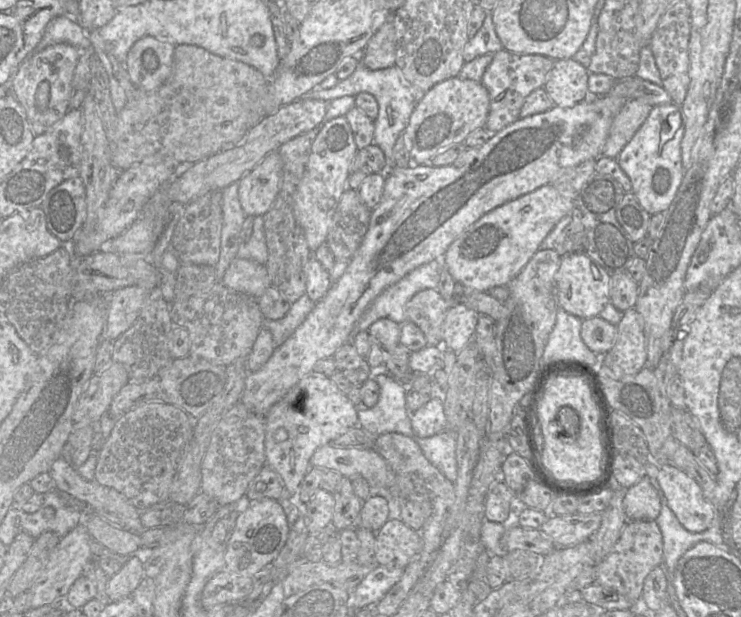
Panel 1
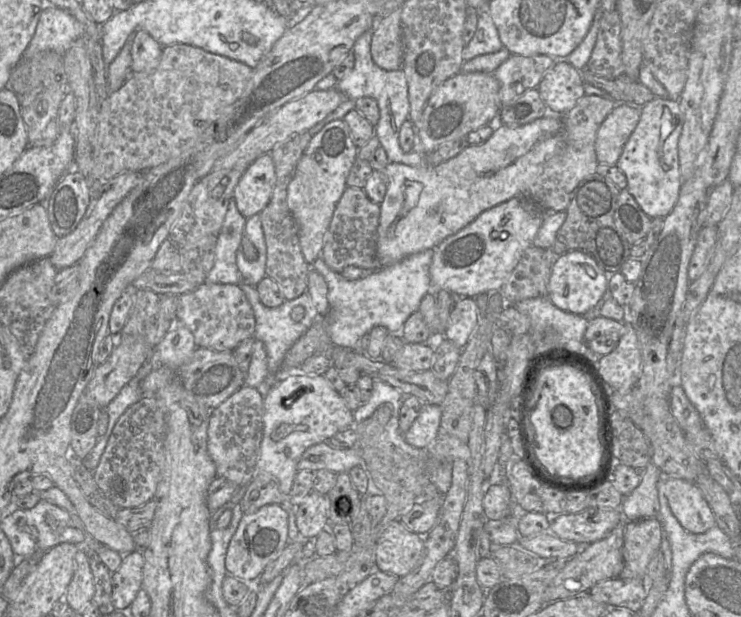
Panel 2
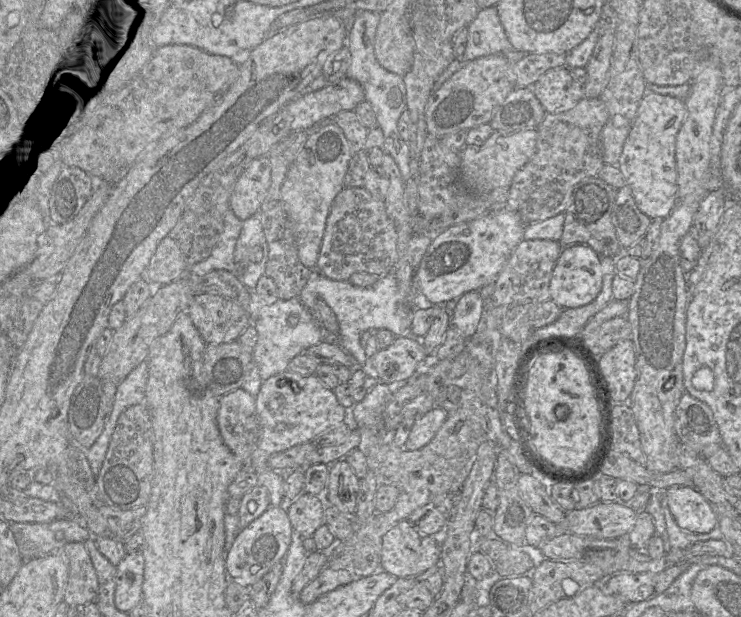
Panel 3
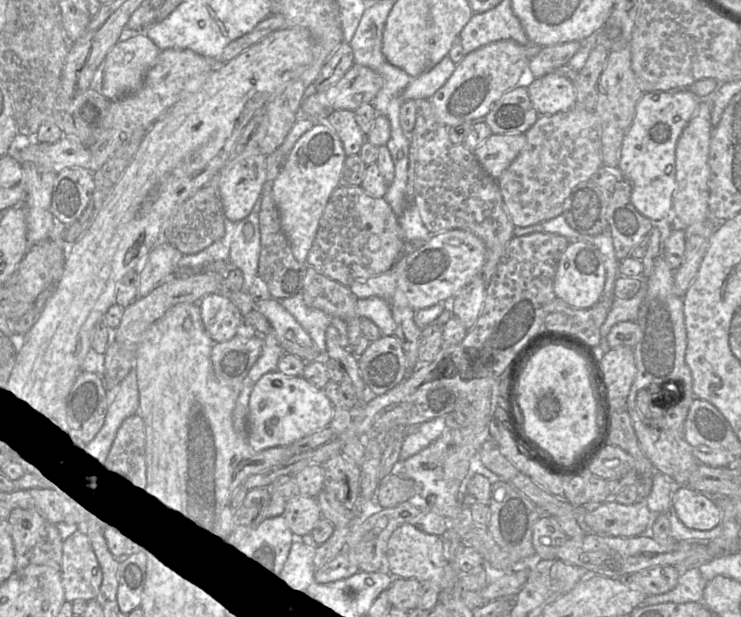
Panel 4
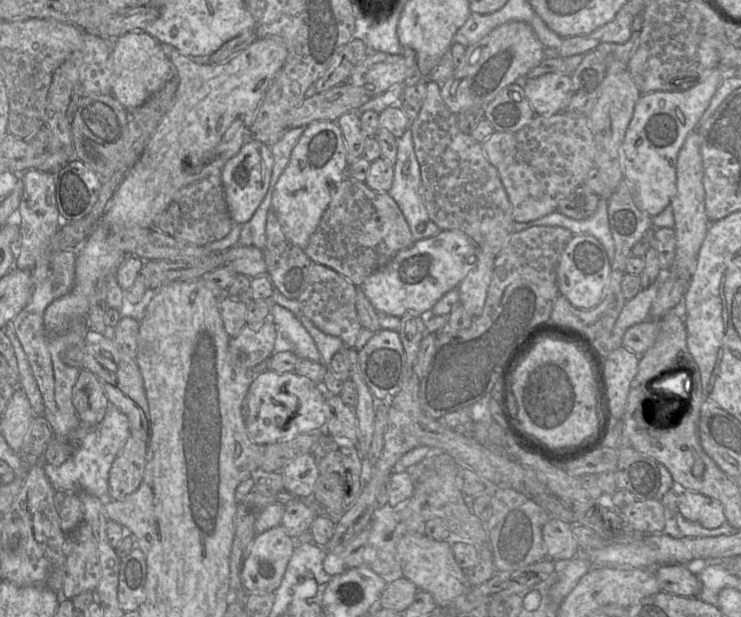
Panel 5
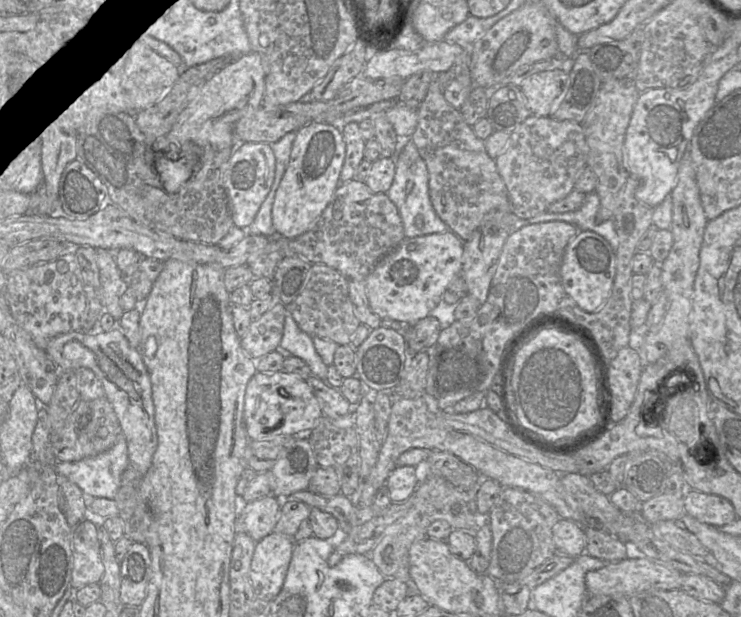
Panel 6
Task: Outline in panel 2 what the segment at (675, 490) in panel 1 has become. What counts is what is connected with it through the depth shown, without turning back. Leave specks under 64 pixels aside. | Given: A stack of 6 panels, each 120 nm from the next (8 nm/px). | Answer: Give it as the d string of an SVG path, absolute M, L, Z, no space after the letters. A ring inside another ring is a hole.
M664 476L664 491L672 513L686 531L700 534L716 525L713 511L694 482Z

